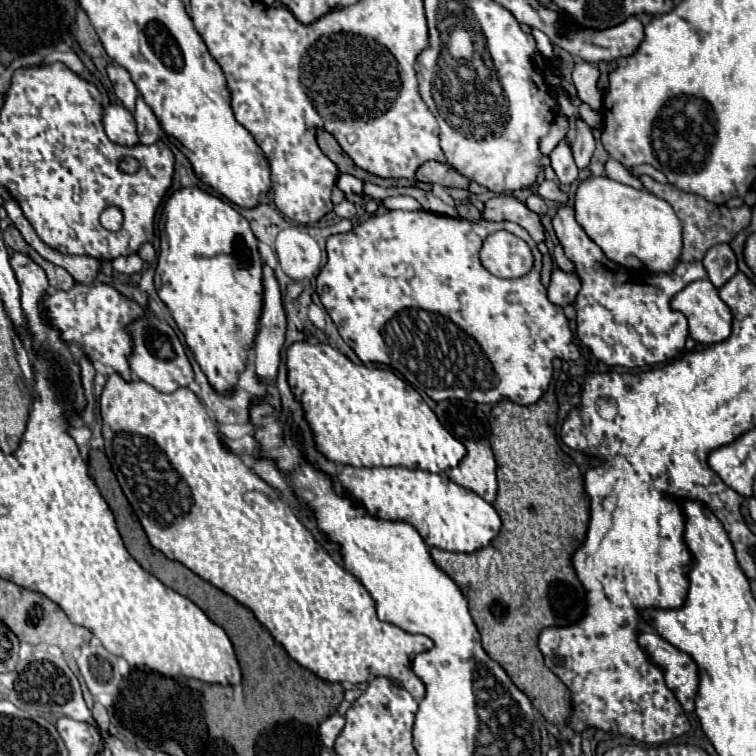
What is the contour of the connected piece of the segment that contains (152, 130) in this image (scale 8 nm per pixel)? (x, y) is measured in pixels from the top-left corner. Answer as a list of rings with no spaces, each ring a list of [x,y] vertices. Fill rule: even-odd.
[[[143,97],[137,99],[137,109],[135,109],[133,117],[135,117],[135,123],[137,123],[141,143],[151,145],[161,137],[161,125],[159,125],[155,113],[151,111],[151,107],[143,101]]]

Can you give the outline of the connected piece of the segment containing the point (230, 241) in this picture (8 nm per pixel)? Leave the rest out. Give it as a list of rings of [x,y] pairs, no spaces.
[[[191,187],[179,189],[167,199],[161,215],[161,251],[157,261],[157,293],[171,311],[179,331],[185,337],[195,361],[207,375],[211,387],[221,393],[233,393],[237,377],[249,365],[249,351],[253,347],[259,317],[263,307],[263,261],[245,217],[241,217],[229,203],[219,197]]]

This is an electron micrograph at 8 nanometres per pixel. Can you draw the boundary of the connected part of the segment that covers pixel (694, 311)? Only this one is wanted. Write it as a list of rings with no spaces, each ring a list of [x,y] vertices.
[[[709,279],[693,281],[671,299],[671,309],[681,311],[689,321],[689,335],[703,345],[725,341],[731,333],[731,311],[719,299]]]

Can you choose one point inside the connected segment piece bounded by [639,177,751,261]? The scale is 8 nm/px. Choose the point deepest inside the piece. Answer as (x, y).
(705, 224)

